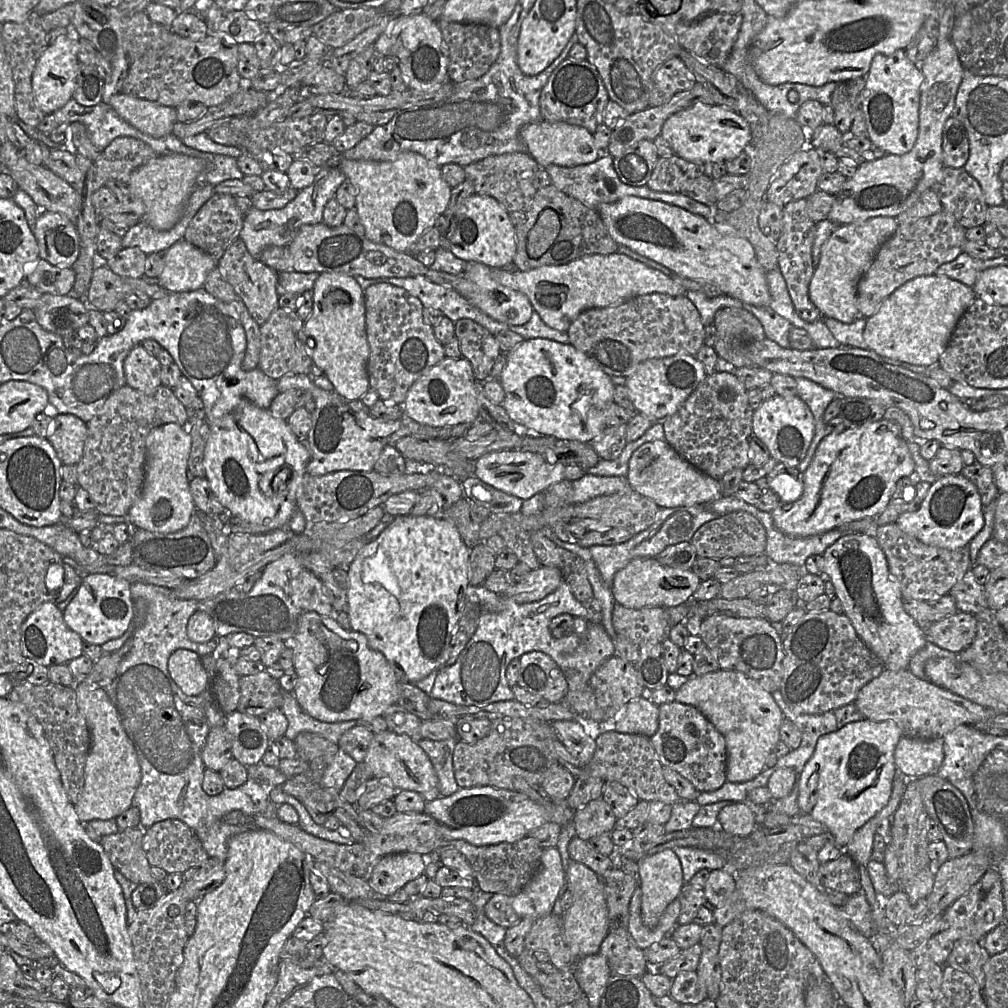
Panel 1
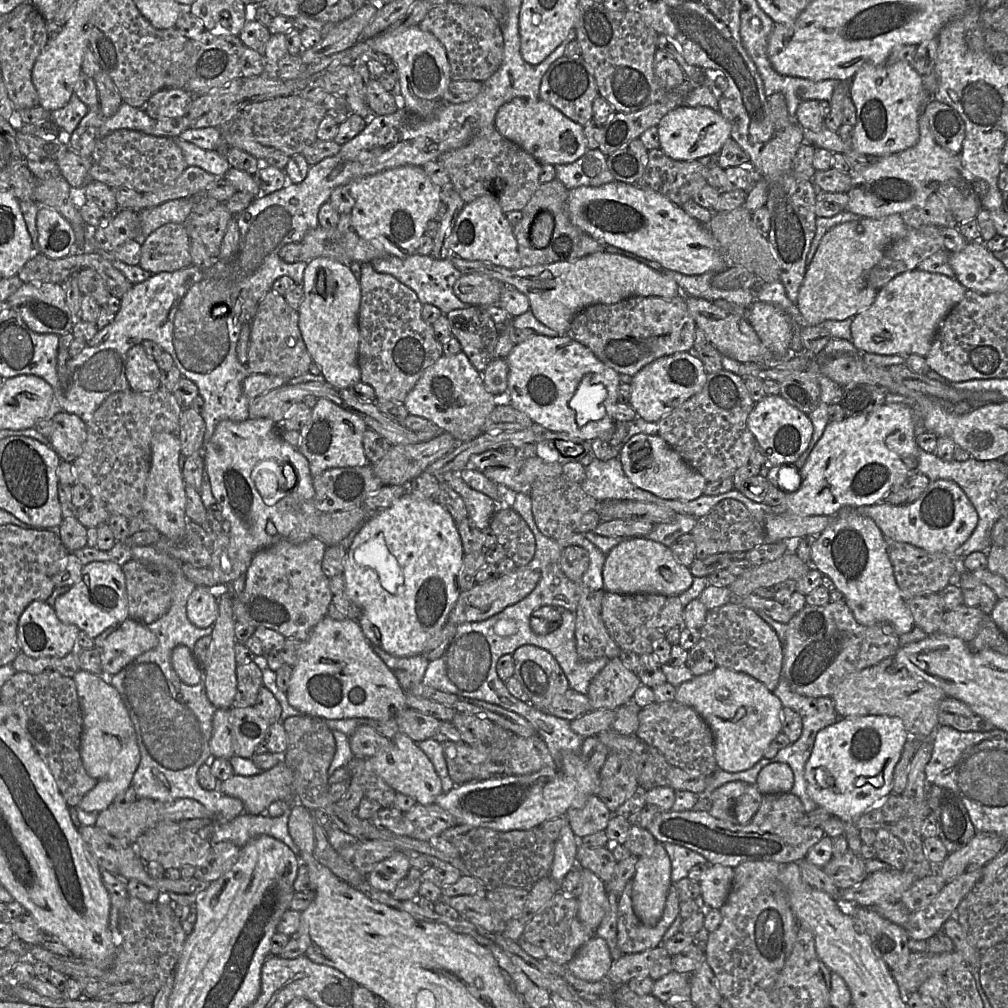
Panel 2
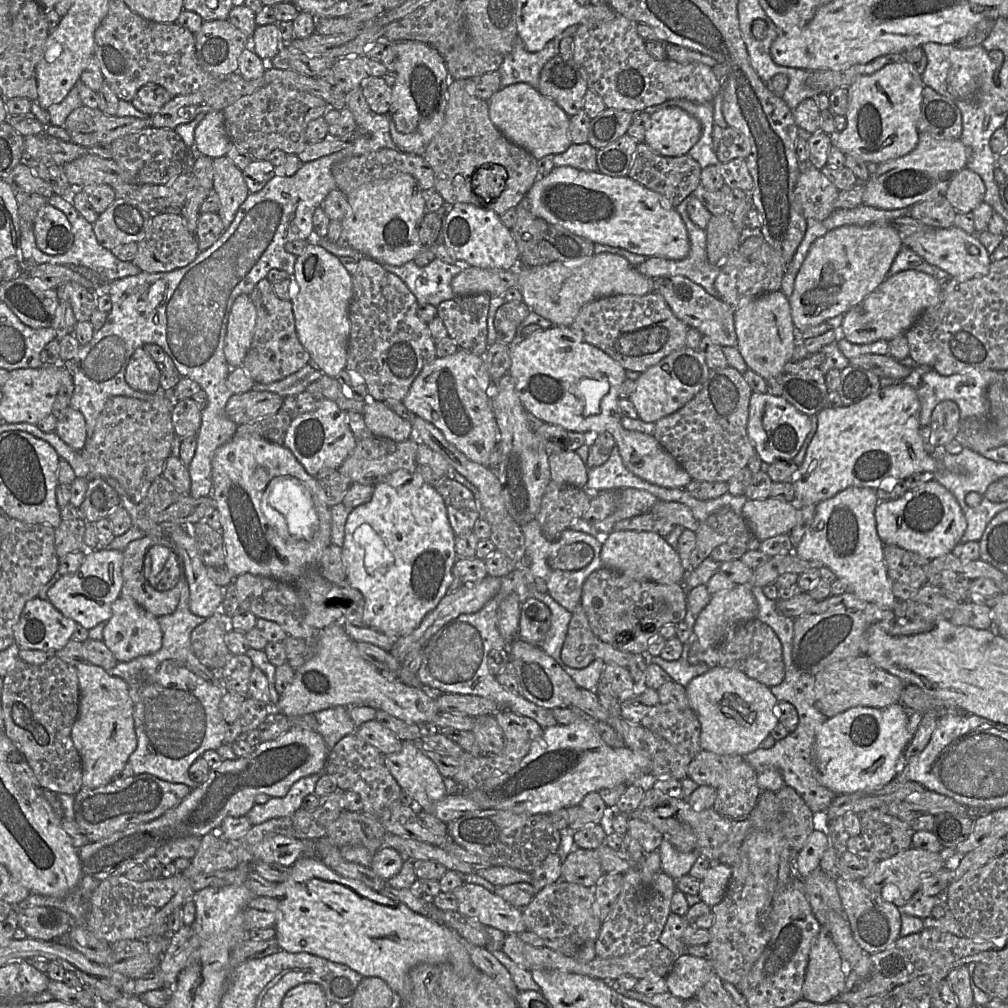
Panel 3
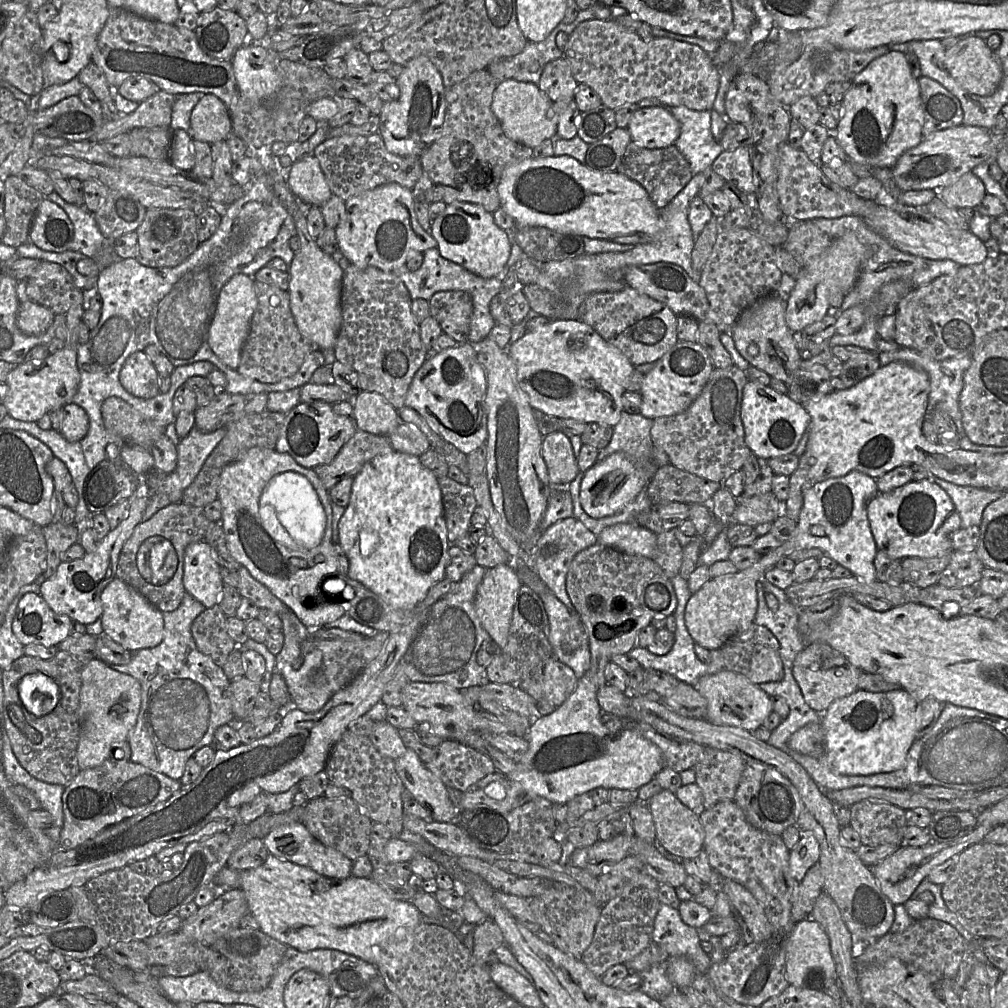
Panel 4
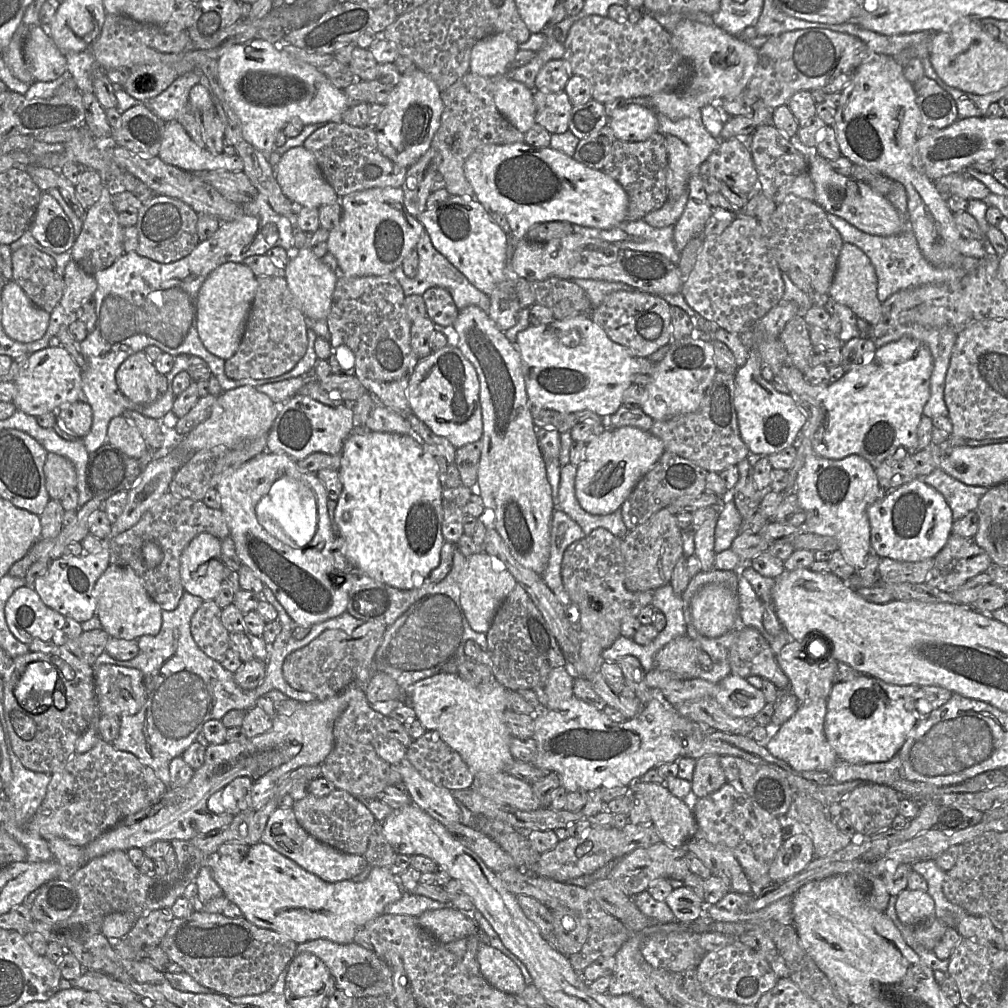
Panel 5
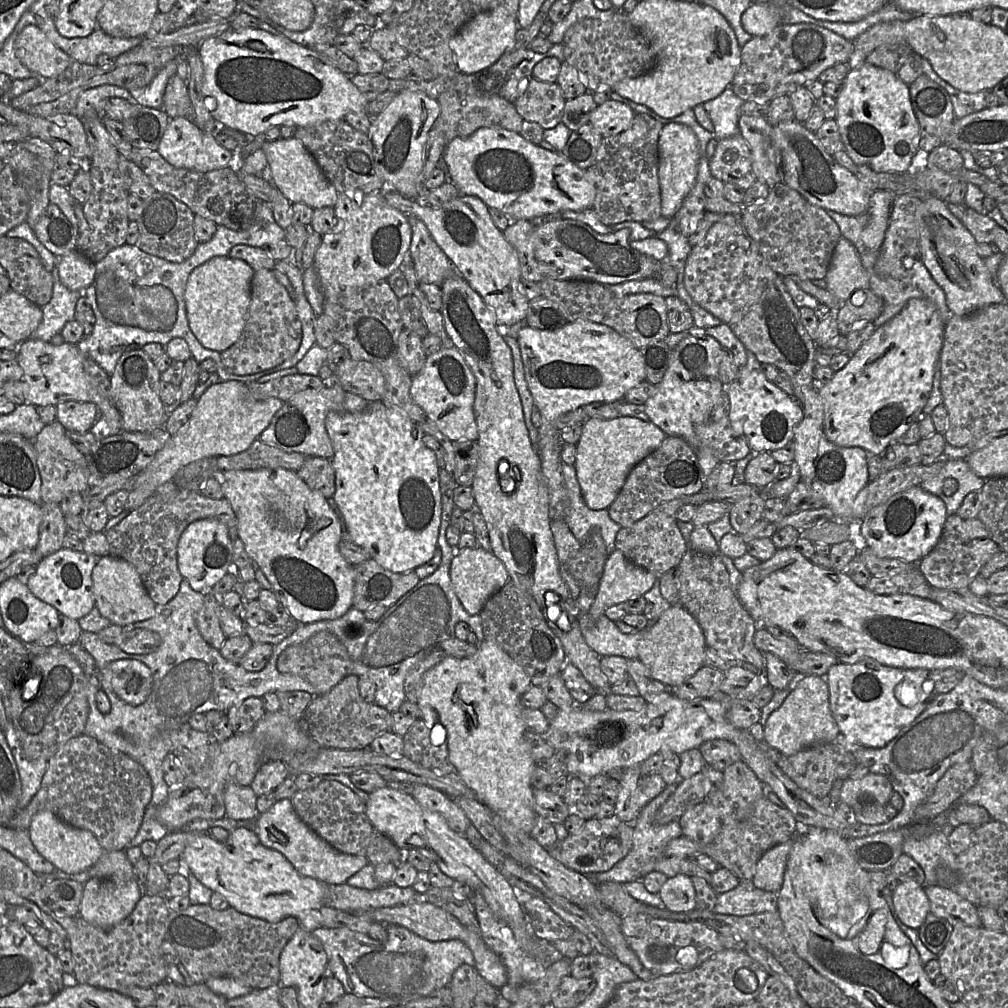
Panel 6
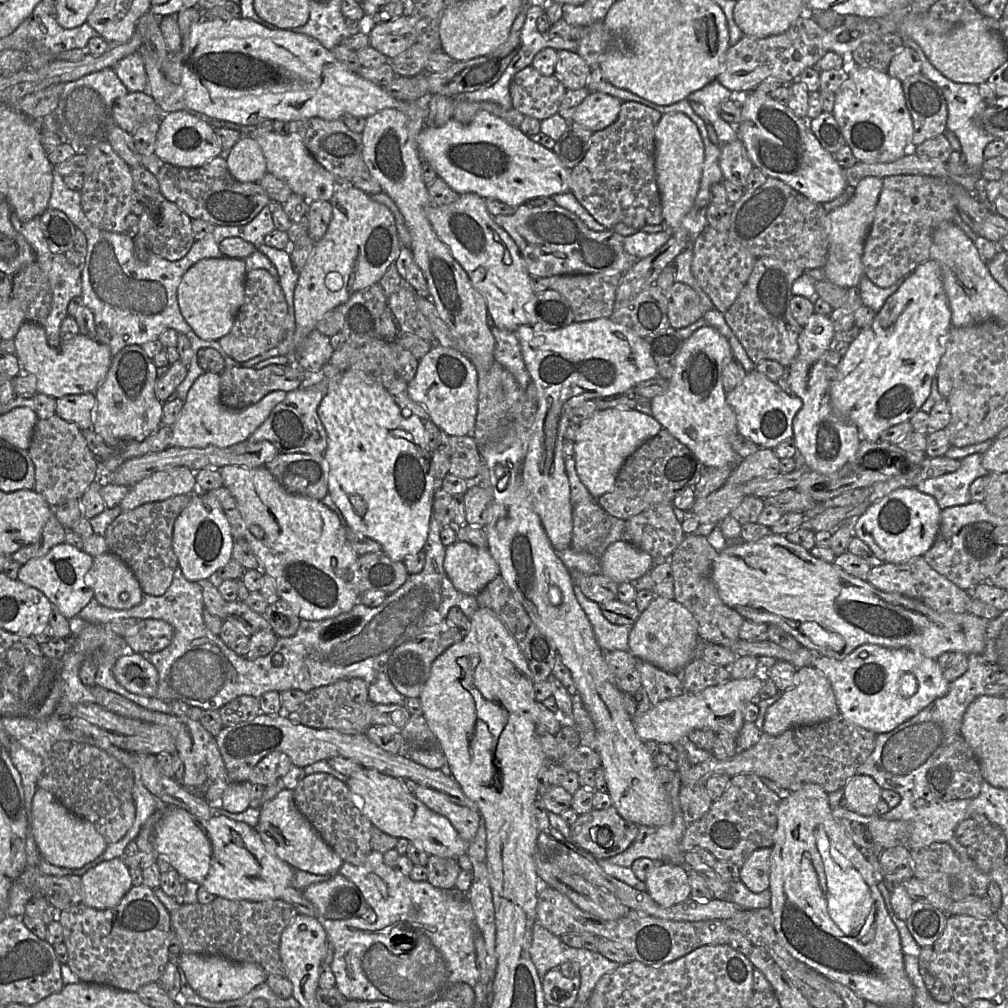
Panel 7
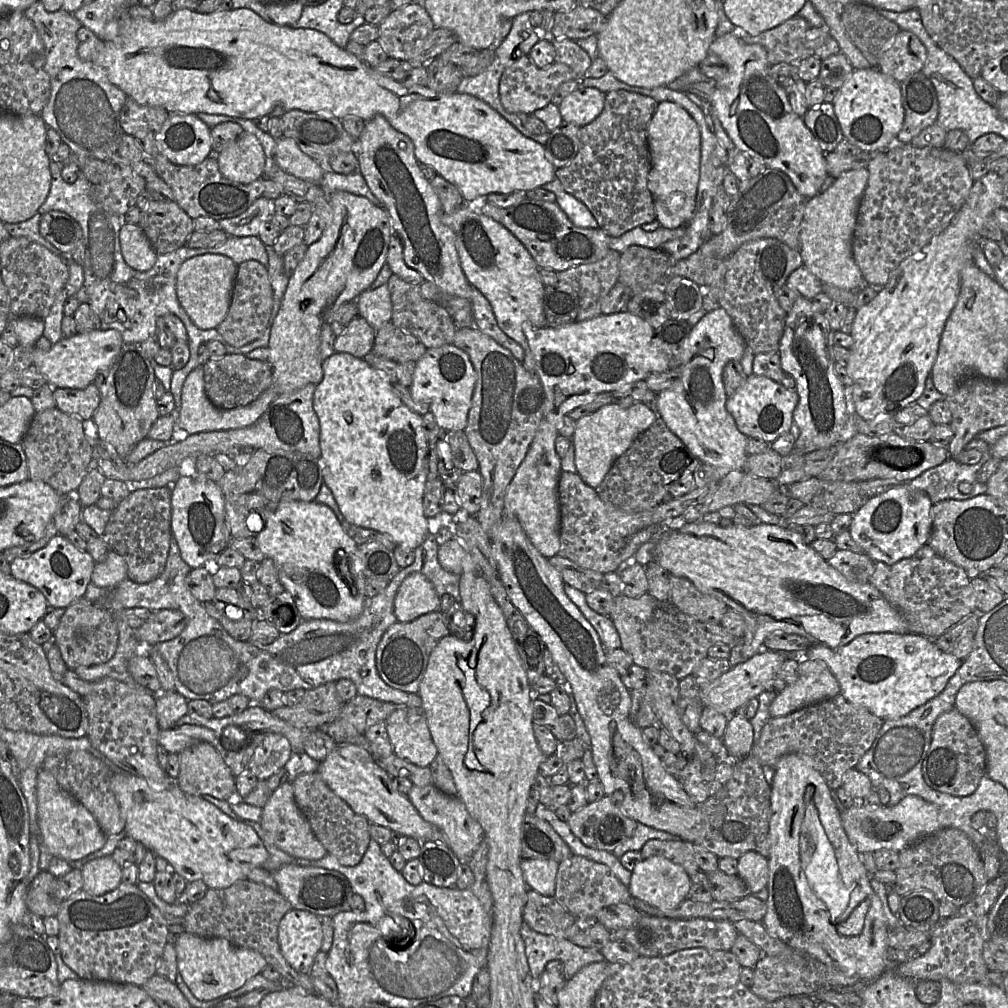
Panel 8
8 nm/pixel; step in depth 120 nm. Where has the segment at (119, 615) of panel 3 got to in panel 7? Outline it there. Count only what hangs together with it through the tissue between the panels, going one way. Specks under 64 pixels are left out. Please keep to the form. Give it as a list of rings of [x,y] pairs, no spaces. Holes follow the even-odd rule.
[[[109,551],[93,559],[91,577],[94,598],[105,607],[128,610],[143,599],[144,593],[131,569]]]

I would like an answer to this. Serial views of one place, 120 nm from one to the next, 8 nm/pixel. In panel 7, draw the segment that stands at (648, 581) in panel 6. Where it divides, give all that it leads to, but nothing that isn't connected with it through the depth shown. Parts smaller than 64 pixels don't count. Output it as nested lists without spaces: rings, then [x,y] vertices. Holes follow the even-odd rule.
[[[626,541],[611,544],[601,559],[601,574],[617,584],[631,583],[649,573],[653,560],[649,554]]]

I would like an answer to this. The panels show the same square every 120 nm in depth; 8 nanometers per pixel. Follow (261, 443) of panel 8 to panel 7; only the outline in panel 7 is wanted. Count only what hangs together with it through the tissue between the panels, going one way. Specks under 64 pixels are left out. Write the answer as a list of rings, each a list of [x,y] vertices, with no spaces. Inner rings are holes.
[[[327,379],[317,385],[287,393],[268,418],[248,437],[248,442],[271,442],[280,453],[324,454],[327,449],[327,433],[319,418],[318,407],[327,392]]]

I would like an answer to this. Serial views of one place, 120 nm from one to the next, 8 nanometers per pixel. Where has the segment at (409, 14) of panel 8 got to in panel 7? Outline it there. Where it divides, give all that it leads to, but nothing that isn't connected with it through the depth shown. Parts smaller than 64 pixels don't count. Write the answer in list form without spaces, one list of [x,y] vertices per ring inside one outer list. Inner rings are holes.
[[[406,14],[387,22],[380,22],[367,30],[369,45],[388,59],[397,57],[417,43],[413,21]]]

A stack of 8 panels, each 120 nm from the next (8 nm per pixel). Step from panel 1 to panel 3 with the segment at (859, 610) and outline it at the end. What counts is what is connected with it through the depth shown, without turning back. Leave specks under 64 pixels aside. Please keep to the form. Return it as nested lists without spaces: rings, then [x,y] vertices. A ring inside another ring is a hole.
[[[848,487],[817,503],[810,527],[792,551],[819,569],[828,567],[836,578],[849,585],[850,591],[859,599],[893,610],[898,600],[887,574],[884,543],[876,529],[875,508],[878,502],[876,489]]]

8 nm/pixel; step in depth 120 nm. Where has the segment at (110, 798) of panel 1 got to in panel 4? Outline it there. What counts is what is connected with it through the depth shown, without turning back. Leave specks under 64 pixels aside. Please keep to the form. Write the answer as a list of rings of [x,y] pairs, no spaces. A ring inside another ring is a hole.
[[[96,658],[83,665],[81,680],[79,705],[80,737],[77,755],[80,770],[84,770],[101,765],[105,760],[112,757],[114,743],[128,740],[140,712],[141,687],[134,677],[116,671]]]

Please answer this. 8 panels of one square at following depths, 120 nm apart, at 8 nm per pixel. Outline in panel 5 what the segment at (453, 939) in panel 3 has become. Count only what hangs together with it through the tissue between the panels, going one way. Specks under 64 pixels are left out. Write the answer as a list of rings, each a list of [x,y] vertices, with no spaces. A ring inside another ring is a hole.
[[[261,841],[249,846],[242,860],[219,853],[207,857],[206,866],[210,867],[223,895],[239,907],[244,918],[260,928],[283,934],[297,944],[316,939],[354,943],[356,932],[383,914],[387,905],[400,900],[404,892],[398,877],[389,868],[372,867],[368,878],[361,883],[326,882]]]

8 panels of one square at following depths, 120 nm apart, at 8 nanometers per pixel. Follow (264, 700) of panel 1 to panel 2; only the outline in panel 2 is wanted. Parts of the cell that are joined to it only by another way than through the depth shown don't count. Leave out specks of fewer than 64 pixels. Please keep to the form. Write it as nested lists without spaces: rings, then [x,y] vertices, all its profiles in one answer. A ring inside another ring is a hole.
[[[254,663],[237,664],[236,666],[237,689],[233,706],[254,706],[258,692],[263,686],[262,672]]]

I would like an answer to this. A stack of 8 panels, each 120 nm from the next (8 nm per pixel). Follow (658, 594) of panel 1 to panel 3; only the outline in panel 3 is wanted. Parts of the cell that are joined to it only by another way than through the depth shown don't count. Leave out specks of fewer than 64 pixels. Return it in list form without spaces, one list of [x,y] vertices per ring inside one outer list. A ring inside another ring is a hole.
[[[611,531],[602,543],[600,553],[603,567],[618,571],[638,581],[653,581],[660,584],[682,583],[686,571],[679,555],[664,537],[648,531]]]

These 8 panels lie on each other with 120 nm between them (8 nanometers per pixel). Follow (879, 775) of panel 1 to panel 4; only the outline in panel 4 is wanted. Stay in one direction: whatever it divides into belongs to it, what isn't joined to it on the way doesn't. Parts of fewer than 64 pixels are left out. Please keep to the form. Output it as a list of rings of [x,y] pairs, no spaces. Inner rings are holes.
[[[903,688],[888,692],[858,689],[835,700],[822,715],[825,753],[834,771],[842,775],[872,775],[899,770],[916,739],[916,700]]]

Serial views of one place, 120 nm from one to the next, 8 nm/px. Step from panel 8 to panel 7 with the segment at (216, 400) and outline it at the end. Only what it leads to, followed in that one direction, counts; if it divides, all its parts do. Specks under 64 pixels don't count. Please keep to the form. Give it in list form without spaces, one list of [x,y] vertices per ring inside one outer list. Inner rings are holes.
[[[269,364],[261,369],[226,366],[220,373],[220,402],[230,409],[243,409],[259,402],[268,393],[281,390],[289,393],[300,388],[305,370],[290,365]]]

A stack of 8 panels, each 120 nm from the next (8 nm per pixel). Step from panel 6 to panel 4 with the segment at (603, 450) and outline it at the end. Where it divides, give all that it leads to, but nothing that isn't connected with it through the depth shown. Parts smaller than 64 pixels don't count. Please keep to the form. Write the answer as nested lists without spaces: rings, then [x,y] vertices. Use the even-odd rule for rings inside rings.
[[[622,452],[599,458],[591,468],[583,473],[579,492],[583,511],[594,519],[615,515],[646,487],[655,470],[655,466],[636,465]]]

